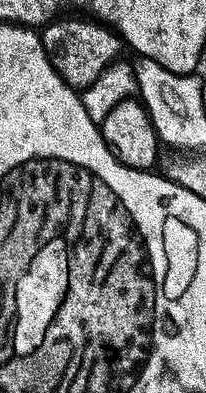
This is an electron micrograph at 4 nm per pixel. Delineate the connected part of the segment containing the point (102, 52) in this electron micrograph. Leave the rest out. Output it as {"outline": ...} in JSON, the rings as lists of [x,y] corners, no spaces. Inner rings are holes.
{"outline":[[[59,18],[41,29],[42,45],[60,74],[60,78],[75,92],[82,94],[86,89],[96,86],[102,75],[123,59],[124,41],[113,28],[94,18],[86,20],[66,20]]]}

